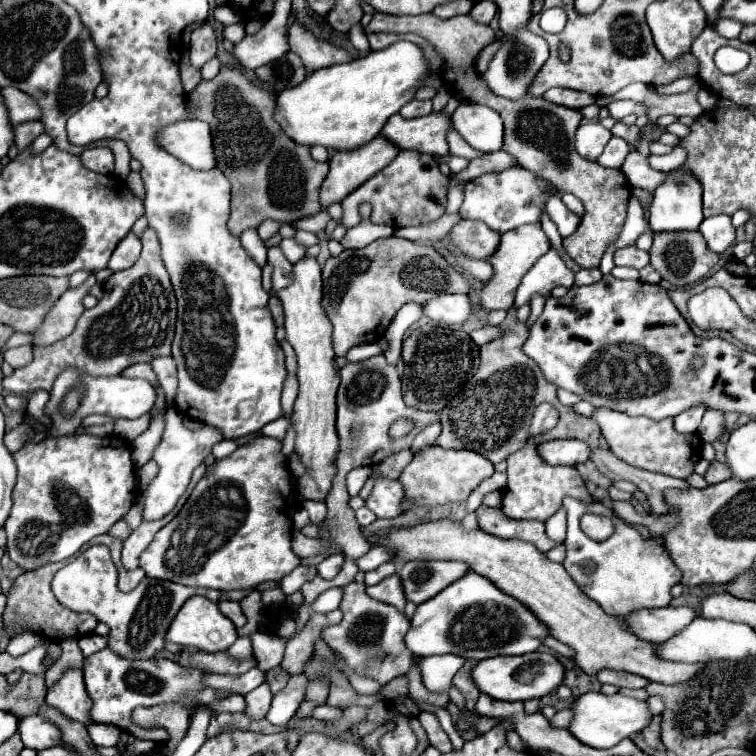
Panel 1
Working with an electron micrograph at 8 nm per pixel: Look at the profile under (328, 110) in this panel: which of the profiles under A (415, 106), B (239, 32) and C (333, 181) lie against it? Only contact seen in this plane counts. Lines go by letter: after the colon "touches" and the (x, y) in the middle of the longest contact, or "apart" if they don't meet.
A: touches (405, 104)
B: apart
C: touches (359, 145)

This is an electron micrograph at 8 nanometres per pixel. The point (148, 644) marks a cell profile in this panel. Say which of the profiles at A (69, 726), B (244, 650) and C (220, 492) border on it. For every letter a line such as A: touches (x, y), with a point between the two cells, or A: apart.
A: apart
B: apart
C: touches (182, 584)

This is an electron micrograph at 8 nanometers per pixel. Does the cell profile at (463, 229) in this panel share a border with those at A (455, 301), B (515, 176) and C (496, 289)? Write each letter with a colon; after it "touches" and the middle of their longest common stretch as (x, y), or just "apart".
A: apart
B: touches (485, 224)
C: touches (496, 248)

